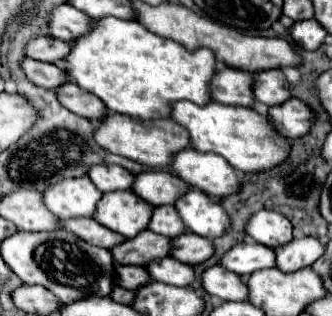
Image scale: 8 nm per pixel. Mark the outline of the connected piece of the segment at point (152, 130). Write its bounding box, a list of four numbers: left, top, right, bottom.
[93,114,189,168]

